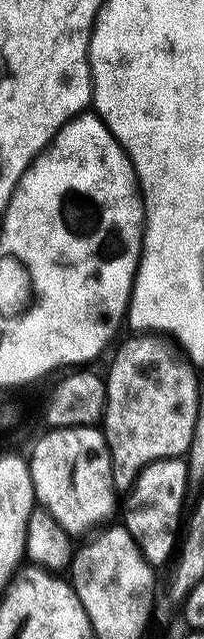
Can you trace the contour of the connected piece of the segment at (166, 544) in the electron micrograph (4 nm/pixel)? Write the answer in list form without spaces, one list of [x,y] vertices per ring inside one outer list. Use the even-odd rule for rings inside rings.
[[[169,457],[167,461],[154,461],[140,470],[133,481],[130,498],[126,501],[126,514],[120,517],[120,521],[132,539],[136,539],[136,547],[140,547],[146,562],[152,567],[159,567],[175,556],[180,541],[180,526],[184,521],[182,504],[188,494],[186,461],[176,457]]]

